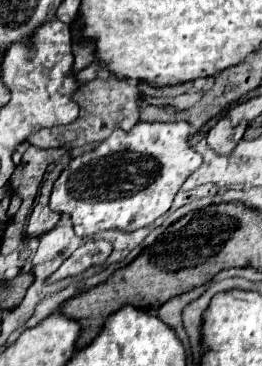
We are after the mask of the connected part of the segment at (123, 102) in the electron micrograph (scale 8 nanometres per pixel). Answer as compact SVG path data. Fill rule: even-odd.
M109 76L107 80L91 80L83 86L79 86L73 94L73 102L79 106L79 116L75 122L67 126L55 126L49 130L33 132L27 142L37 148L77 148L89 142L101 142L105 140L115 128L121 126L121 130L129 132L135 122L139 122L139 92L133 84L127 84L127 80L117 80L115 76Z

